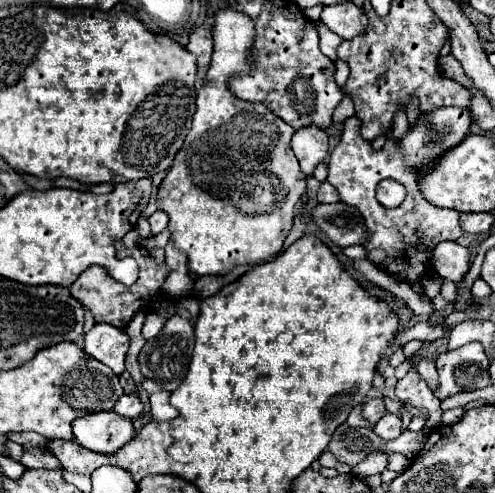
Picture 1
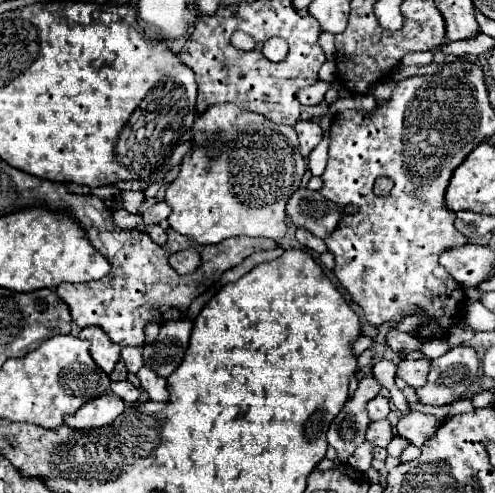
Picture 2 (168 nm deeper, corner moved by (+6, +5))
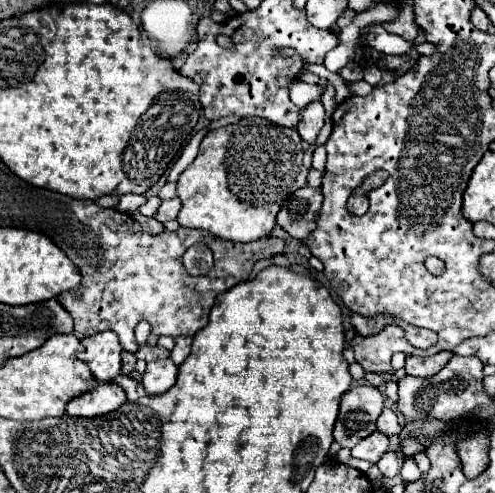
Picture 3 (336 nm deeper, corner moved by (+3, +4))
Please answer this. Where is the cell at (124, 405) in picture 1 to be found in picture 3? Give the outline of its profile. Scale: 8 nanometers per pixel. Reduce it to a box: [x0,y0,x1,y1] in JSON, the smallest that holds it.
[113,375,143,401]

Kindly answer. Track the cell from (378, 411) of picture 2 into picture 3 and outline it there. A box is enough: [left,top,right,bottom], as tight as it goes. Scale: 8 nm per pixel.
[377,407,401,437]

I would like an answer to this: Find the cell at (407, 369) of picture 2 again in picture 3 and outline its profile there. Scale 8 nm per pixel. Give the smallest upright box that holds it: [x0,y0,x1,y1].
[405,351,453,377]

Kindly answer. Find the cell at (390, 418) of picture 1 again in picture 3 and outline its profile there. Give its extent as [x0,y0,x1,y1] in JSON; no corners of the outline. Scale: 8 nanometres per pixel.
[351,431,389,463]

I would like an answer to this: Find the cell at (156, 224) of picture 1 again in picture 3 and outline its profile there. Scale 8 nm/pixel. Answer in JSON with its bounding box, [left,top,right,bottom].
[155,197,181,223]

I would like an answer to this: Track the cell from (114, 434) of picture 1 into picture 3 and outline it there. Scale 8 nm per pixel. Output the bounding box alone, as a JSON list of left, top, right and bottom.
[67,383,127,417]

